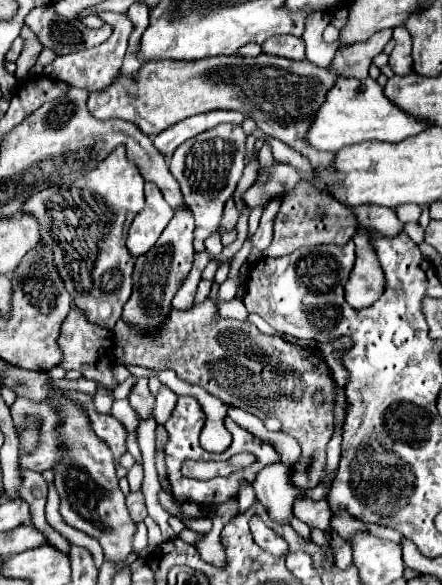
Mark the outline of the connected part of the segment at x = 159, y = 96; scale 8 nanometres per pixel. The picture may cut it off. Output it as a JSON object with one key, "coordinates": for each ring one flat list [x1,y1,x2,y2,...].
{"coordinates":[[393,28,381,30,363,44,337,50,331,70,319,68,309,60,297,62,267,54,257,58,243,58,235,54,211,56,203,60,163,60,159,64,143,64,137,74,139,78,119,76,109,88,91,92,87,98,87,108,97,120,119,118,133,122,147,136,157,136,169,126,195,114,211,110,237,110,245,116,253,116,265,134,275,136,297,152,305,154,311,164,319,164,319,160,331,160,331,152,315,152,315,148,307,148,307,144,303,144,303,132,307,132,311,116,315,116,319,104,323,104,323,96,335,82,335,76,367,78,373,58,383,52,391,36]]}

